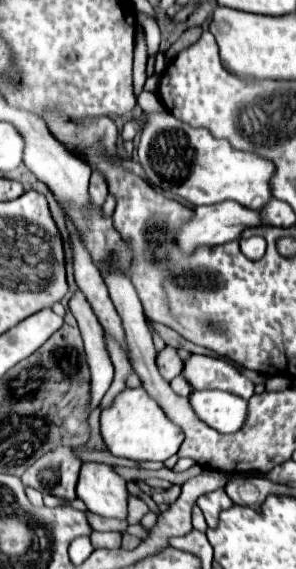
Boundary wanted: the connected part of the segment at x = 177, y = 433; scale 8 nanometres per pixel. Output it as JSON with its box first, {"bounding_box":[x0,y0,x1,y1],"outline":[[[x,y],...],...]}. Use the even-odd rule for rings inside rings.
{"bounding_box":[101,388,181,462],"outline":[[[125,388],[119,392],[111,406],[103,408],[101,412],[101,438],[107,450],[113,456],[147,462],[147,460],[161,460],[165,462],[173,454],[177,454],[181,446],[181,428],[173,424],[161,406],[143,390],[143,388]]]}

